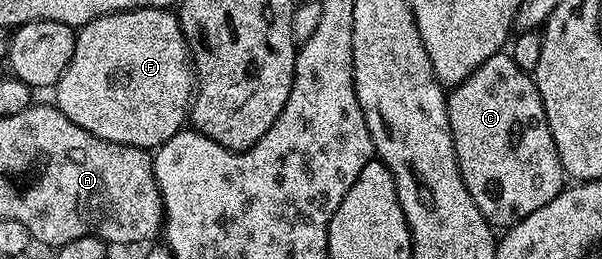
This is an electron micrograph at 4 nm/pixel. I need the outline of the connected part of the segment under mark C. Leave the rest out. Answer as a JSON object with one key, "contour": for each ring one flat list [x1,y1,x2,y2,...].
{"contour":[[511,53,490,56,490,60,466,76,459,86,451,87,447,99,450,132,466,192,470,192,474,204,478,204,493,227,513,226,520,219,530,216,530,212,538,212,542,204,550,204,554,196,566,189,566,175,558,160,558,148,554,148,554,136,550,136,550,124,542,108,542,96,536,87,535,77,529,71,518,68]]}

